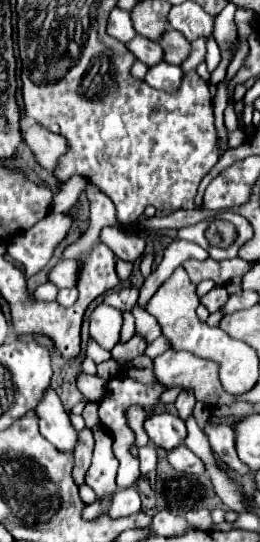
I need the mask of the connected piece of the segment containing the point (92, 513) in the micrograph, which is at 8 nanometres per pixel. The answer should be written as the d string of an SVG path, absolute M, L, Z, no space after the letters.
M112 499L109 501L104 501L101 503L94 502L84 507L82 511L82 517L84 520L91 520L97 517L98 515L108 511Z

